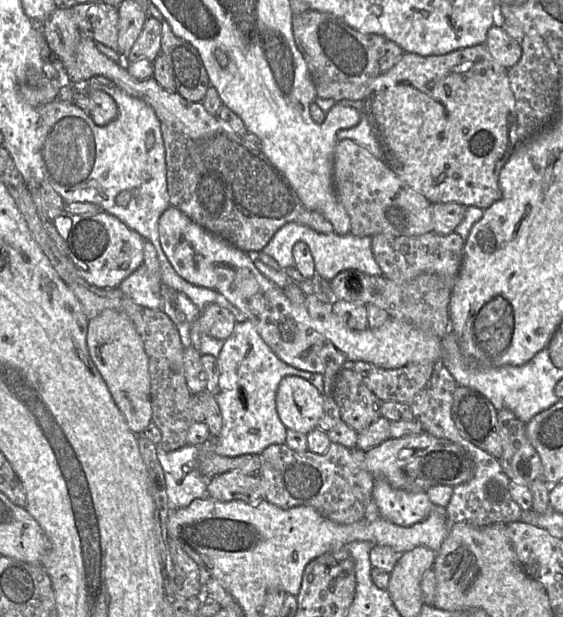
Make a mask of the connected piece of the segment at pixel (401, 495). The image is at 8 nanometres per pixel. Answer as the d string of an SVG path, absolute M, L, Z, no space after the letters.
M375 478L372 499L381 518L403 527L421 522L436 508L443 508L434 505L426 492L397 489L382 478Z

